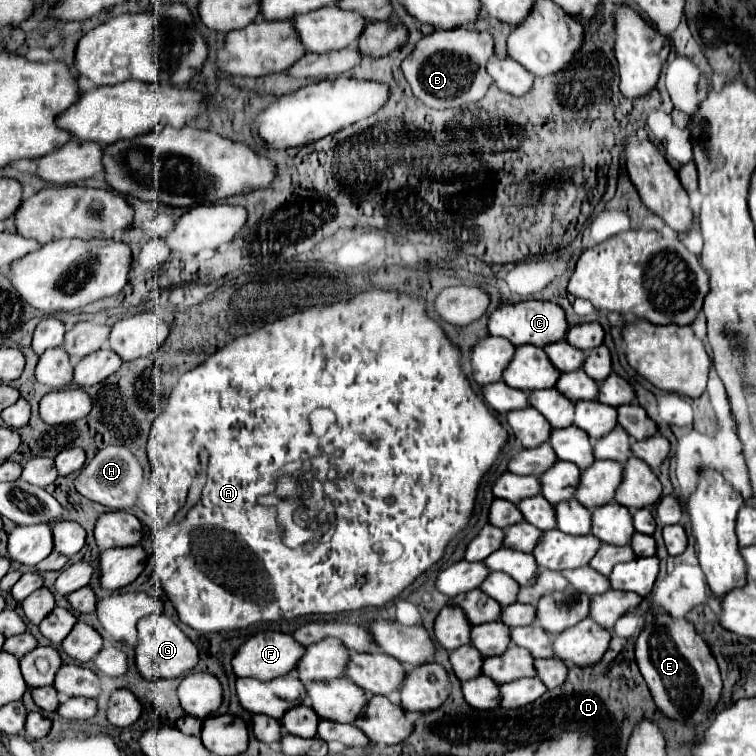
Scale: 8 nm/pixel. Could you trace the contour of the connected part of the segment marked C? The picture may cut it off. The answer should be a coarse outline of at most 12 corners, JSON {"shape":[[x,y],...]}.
{"shape":[[553,302],[503,304],[489,316],[491,336],[515,346],[547,346],[567,334]]}

